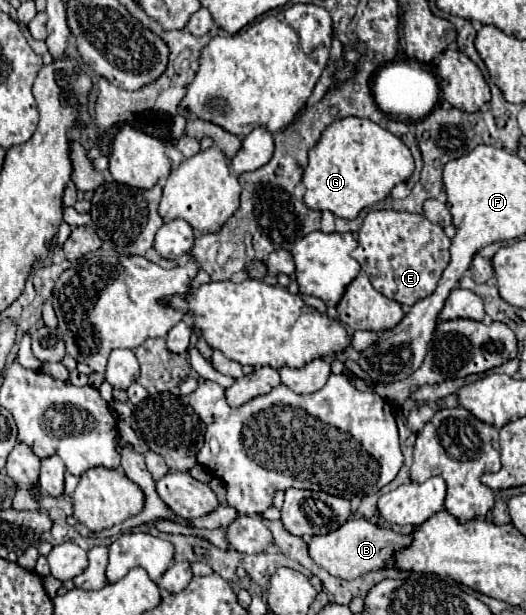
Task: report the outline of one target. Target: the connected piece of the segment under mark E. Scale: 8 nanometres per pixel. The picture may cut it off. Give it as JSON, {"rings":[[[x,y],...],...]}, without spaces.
{"rings":[[[393,209],[369,211],[363,227],[357,233],[357,241],[359,247],[351,253],[351,257],[359,261],[361,269],[369,275],[371,285],[385,297],[407,307],[435,291],[449,263],[451,239],[445,235],[441,225],[431,223],[425,215],[419,213]]]}

